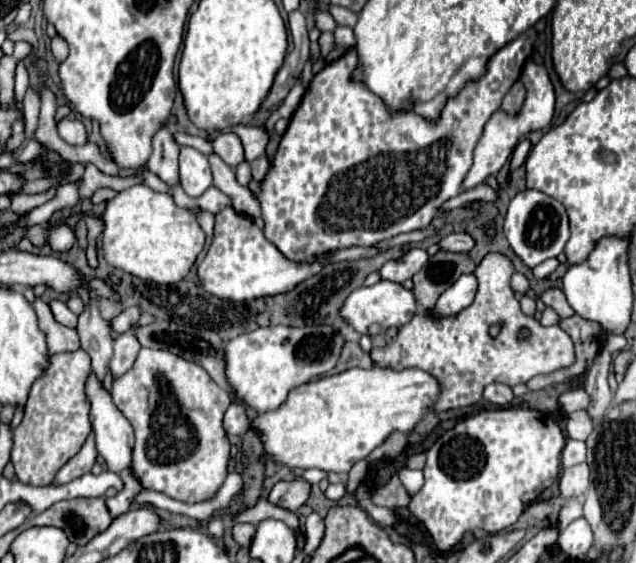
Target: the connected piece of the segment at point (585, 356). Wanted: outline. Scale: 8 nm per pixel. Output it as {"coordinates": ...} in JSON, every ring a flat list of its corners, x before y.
{"coordinates":[[570,316,570,318,560,318,560,328,566,330,570,334,570,338,574,340,576,346,576,362,566,368,566,370,558,370,554,374,546,374,546,376,534,376,526,386,530,390,542,390,550,384,560,384,566,382,568,378,574,376,582,376,588,372,588,368,592,366,594,356,600,352,602,348,602,336,604,330,590,320,584,320,580,316]]}

